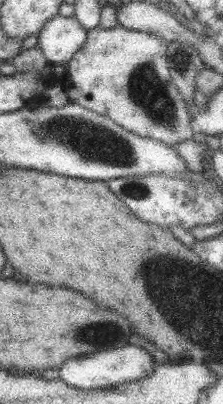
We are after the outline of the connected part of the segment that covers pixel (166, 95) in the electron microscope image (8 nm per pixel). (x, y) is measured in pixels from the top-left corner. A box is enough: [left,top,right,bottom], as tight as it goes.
[59,25,194,146]

